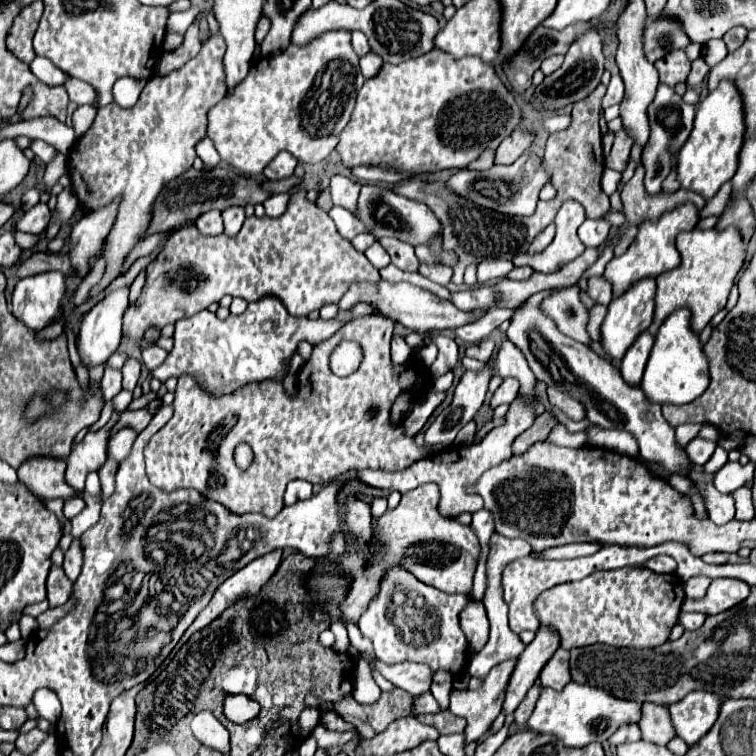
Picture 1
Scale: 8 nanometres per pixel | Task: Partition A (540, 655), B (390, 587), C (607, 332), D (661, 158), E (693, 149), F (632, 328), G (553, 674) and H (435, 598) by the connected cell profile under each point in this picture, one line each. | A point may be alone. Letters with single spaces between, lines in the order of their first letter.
A
B H
C F
D
E
G

